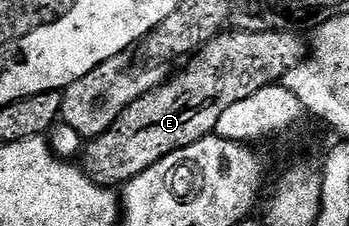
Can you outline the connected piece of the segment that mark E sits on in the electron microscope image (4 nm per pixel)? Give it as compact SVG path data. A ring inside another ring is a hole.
M226 30L219 33L211 42L207 42L188 61L189 65L178 76L170 75L164 84L155 90L143 94L110 128L103 134L92 137L83 148L83 171L102 186L124 186L131 178L143 174L155 162L167 158L175 150L183 150L204 136L216 133L219 117L235 102L243 102L243 98L251 98L255 90L263 90L272 84L281 84L285 75L293 68L301 65L307 55L307 44L300 40L298 33L293 30L283 32L238 32Z

